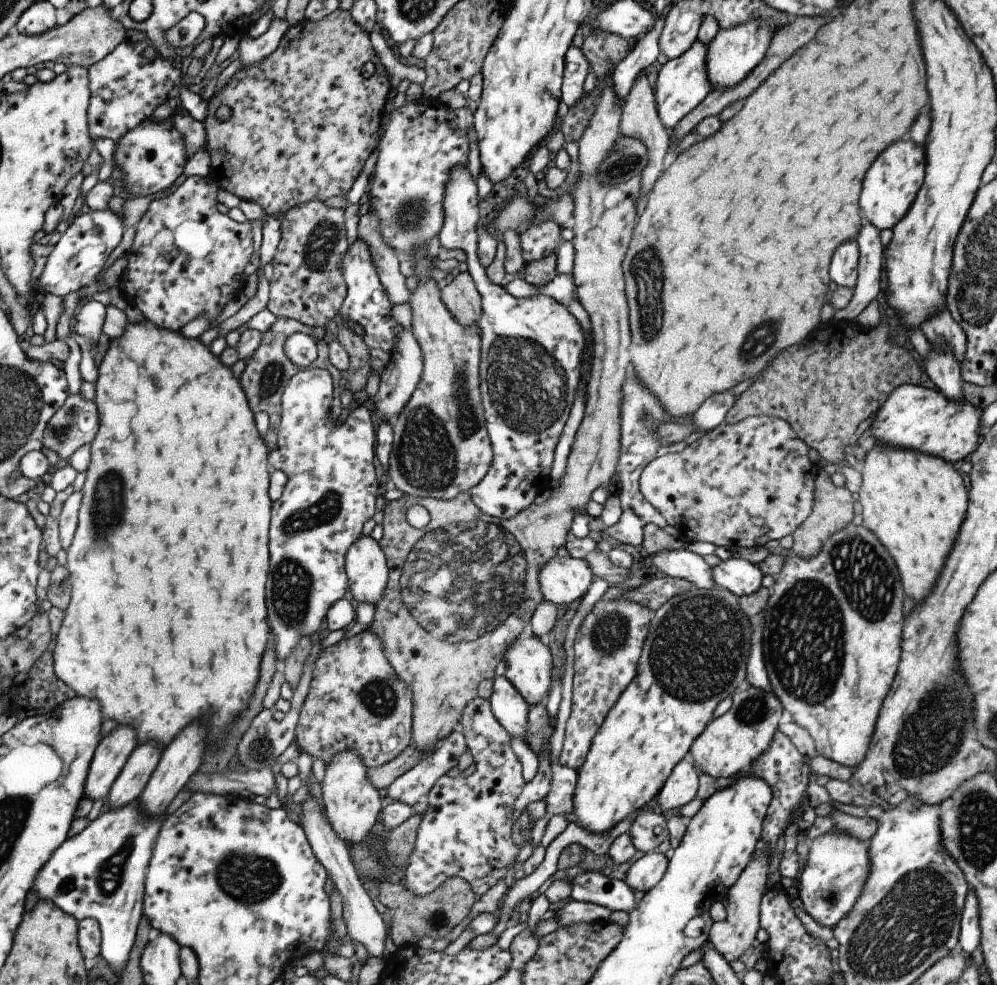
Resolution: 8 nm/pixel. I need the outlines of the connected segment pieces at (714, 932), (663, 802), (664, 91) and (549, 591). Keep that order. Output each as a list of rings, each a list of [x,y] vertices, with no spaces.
[[[756,849],[753,856],[749,858],[743,872],[739,874],[737,882],[728,890],[725,900],[722,901],[725,908],[725,920],[721,922],[713,922],[709,928],[708,944],[717,950],[717,953],[725,962],[739,960],[752,946],[755,940],[757,930],[760,928],[758,924],[758,907],[760,897],[766,890],[766,881],[768,880],[768,862],[769,854],[765,850]]]
[[[683,760],[673,766],[673,770],[669,772],[669,777],[656,796],[662,815],[669,814],[672,809],[680,808],[696,797],[697,776],[695,768]]]
[[[696,39],[684,54],[678,58],[669,59],[659,70],[655,82],[655,108],[657,108],[657,116],[659,116],[661,124],[668,132],[712,90],[711,84],[707,80],[705,58],[707,58],[707,44]]]
[[[555,555],[539,570],[539,591],[547,603],[569,605],[585,595],[593,580],[585,560]]]

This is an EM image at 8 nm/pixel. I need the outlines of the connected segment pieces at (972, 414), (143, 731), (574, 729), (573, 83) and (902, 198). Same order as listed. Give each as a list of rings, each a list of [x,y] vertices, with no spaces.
[[[900,385],[896,390],[885,398],[885,402],[875,414],[873,414],[868,430],[876,446],[893,446],[897,450],[913,450],[919,454],[927,454],[935,458],[941,458],[945,462],[957,465],[966,460],[978,445],[979,426],[981,426],[981,410],[969,405],[964,399],[963,402],[951,402],[937,389],[930,390],[920,385]]]
[[[137,322],[137,324],[129,324],[125,326],[123,334],[115,340],[109,340],[109,346],[105,350],[105,356],[101,362],[99,362],[98,376],[94,383],[94,398],[95,407],[97,410],[98,430],[90,443],[90,462],[85,470],[85,483],[80,490],[82,500],[78,509],[78,516],[76,519],[76,528],[69,548],[67,548],[67,562],[65,568],[69,574],[69,586],[70,597],[68,604],[61,607],[63,619],[61,620],[57,634],[53,638],[53,651],[52,651],[52,672],[57,678],[61,680],[67,688],[69,688],[75,696],[79,698],[89,698],[89,700],[97,700],[99,704],[99,710],[101,712],[101,720],[112,719],[116,722],[117,726],[131,726],[133,724],[133,732],[135,732],[136,744],[143,744],[143,742],[155,742],[159,748],[164,749],[179,734],[179,730],[183,730],[185,724],[189,724],[193,718],[201,718],[201,716],[207,716],[211,726],[205,726],[207,728],[207,734],[205,734],[205,748],[203,750],[217,750],[221,748],[223,740],[227,740],[227,728],[229,724],[237,718],[237,714],[247,706],[249,698],[253,692],[253,686],[257,684],[257,678],[259,677],[259,664],[261,662],[261,656],[265,652],[266,644],[268,642],[269,628],[265,624],[265,598],[263,598],[263,584],[265,584],[265,576],[267,576],[267,526],[269,526],[269,498],[267,498],[267,478],[269,478],[269,472],[267,472],[267,448],[265,448],[265,442],[259,438],[257,430],[255,430],[255,424],[253,424],[253,413],[249,410],[243,390],[239,386],[238,378],[235,378],[231,374],[230,368],[223,366],[218,356],[213,356],[209,351],[209,347],[203,346],[198,339],[183,338],[179,331],[171,332],[171,330],[161,330],[157,326],[153,326],[151,322]]]
[[[623,596],[616,599],[602,600],[599,598],[591,611],[583,618],[573,639],[573,691],[571,694],[571,714],[565,722],[565,738],[559,752],[558,764],[577,771],[589,751],[591,740],[601,727],[605,716],[615,705],[623,690],[633,681],[637,672],[637,664],[641,656],[647,628],[652,611],[637,602],[625,601]]]
[[[571,46],[565,52],[562,82],[560,85],[560,101],[567,108],[573,106],[573,104],[577,104],[581,100],[587,69],[588,63],[580,48]]]
[[[901,138],[901,142],[891,142],[885,150],[881,150],[879,158],[873,160],[861,184],[859,206],[867,222],[879,231],[893,228],[907,214],[921,188],[923,178],[923,148],[915,146],[907,138]]]

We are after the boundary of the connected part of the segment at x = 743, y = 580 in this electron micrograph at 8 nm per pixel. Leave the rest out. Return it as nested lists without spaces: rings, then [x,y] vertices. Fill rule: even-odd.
[[[729,558],[711,568],[711,578],[717,588],[731,592],[735,597],[759,593],[763,574],[755,564]]]

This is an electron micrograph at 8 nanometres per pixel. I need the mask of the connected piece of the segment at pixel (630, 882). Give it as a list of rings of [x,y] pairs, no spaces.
[[[650,851],[639,860],[635,860],[629,868],[624,882],[635,894],[643,894],[661,880],[668,864],[665,854]]]

